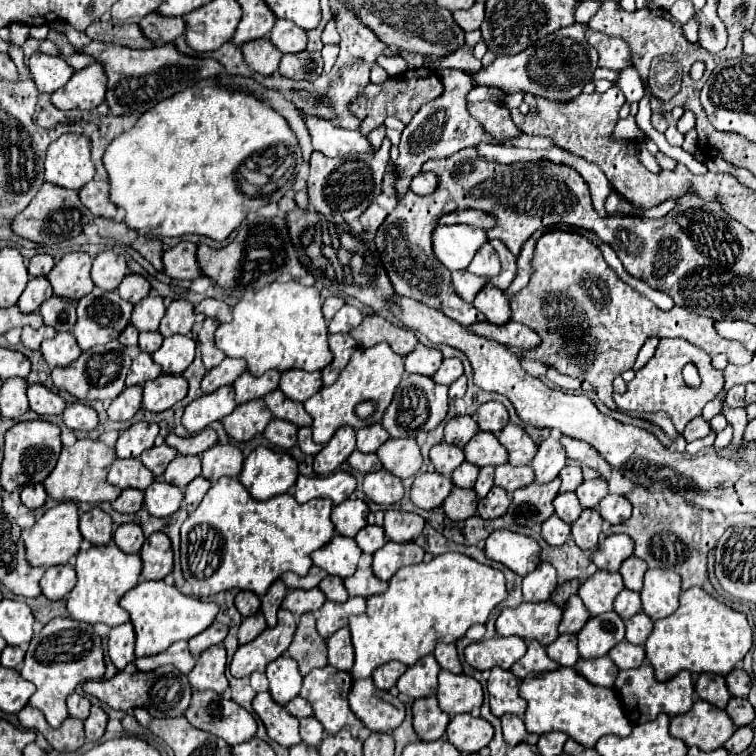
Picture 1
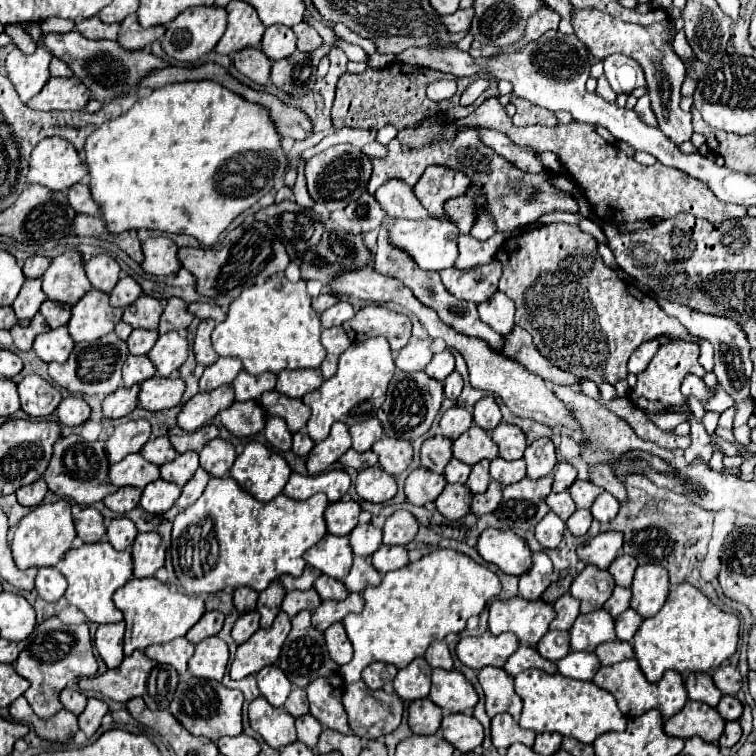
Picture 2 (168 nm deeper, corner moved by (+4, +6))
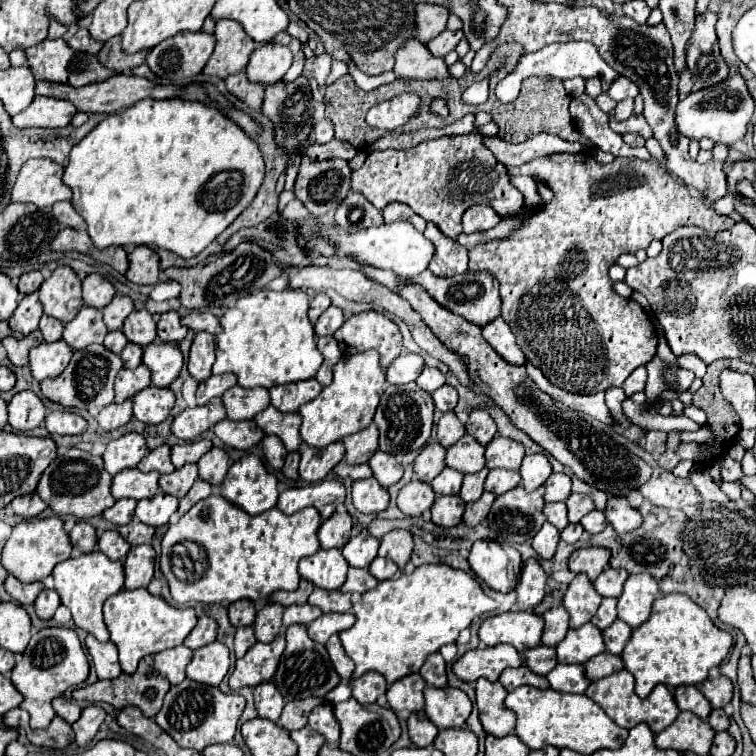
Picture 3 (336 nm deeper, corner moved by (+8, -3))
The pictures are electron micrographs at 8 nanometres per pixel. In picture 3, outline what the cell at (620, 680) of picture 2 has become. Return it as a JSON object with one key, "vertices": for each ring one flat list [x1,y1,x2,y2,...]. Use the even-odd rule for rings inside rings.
{"vertices":[[621,670,621,672,615,672,613,676,607,676,607,678,601,678,597,682,591,682,589,688,585,690,585,694,595,700,605,712,609,718,613,718,621,728,631,728,631,726,637,726,639,722,647,722,649,728,659,734,661,730,665,730,679,714,679,708,673,700,673,694,669,692,669,688,665,684,657,684,653,688,653,692,647,696,647,698,639,698,633,690,635,686,635,680,633,680,633,674,627,672,627,670]]}

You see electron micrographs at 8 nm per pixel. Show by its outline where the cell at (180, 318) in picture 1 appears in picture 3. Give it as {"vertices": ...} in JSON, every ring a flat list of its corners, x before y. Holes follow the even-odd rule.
{"vertices":[[169,310,165,314,161,314,159,322,157,322,157,336,163,342,181,342,187,334,187,328,181,324,181,318,175,310]]}

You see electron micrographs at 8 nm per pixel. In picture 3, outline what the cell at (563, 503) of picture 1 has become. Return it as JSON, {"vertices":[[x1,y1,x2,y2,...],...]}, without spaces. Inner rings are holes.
{"vertices":[[553,502,553,504,545,504,545,516,547,516,547,520,553,524,553,526,557,526,559,530,563,530,569,522,567,522,567,508,565,508,565,504,563,502]]}

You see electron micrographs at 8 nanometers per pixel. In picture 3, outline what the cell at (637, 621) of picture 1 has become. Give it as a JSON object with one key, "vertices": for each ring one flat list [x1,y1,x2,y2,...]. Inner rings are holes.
{"vertices":[[615,620,609,628,603,630,603,638,605,638,605,646,607,646,609,652,621,654,623,648,625,648,625,644,631,638,631,628,623,620]]}

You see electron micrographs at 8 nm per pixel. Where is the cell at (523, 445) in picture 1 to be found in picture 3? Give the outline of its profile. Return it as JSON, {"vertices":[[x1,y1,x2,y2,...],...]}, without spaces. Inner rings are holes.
{"vertices":[[495,436,487,446,485,458,487,468,505,468,505,470,519,470,521,460,525,456,525,448,521,442,515,442,511,438]]}

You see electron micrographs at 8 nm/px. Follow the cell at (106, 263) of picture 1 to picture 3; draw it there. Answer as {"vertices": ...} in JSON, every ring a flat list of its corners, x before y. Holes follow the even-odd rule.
{"vertices":[[89,274,83,280,83,302,87,306,105,308,113,296,115,296,113,284,107,278,103,278,101,274]]}

